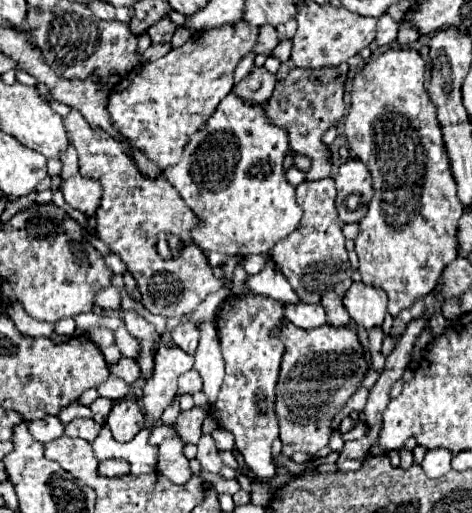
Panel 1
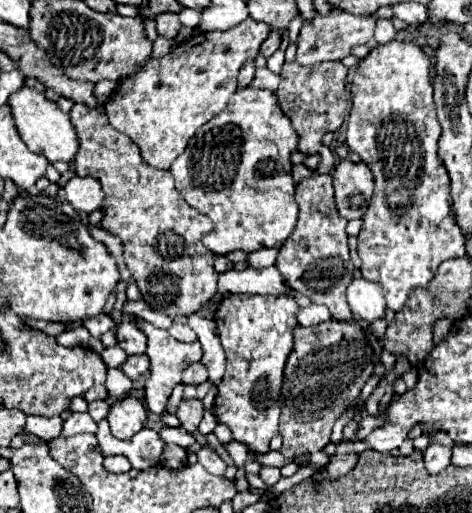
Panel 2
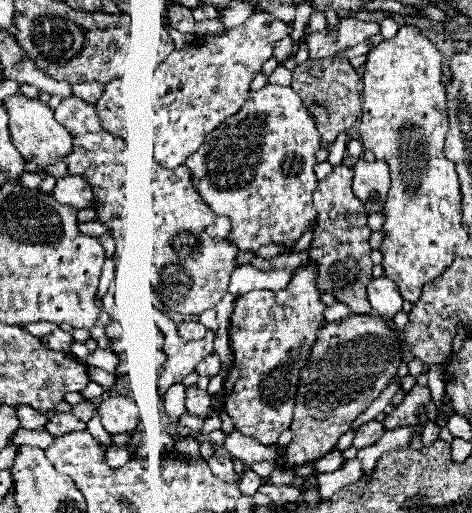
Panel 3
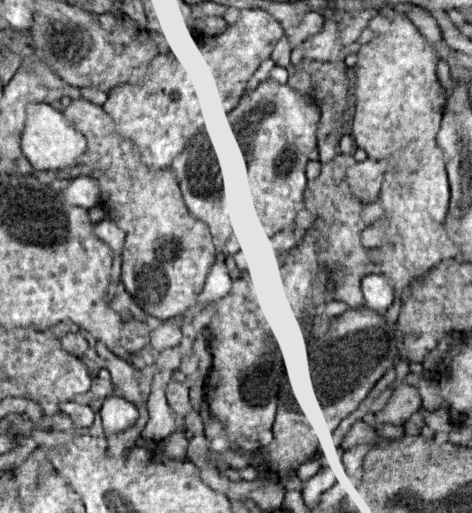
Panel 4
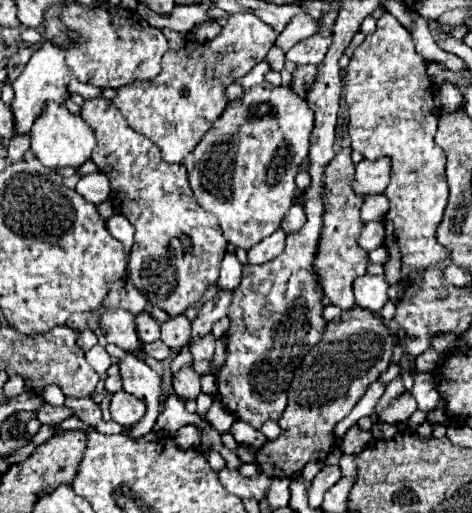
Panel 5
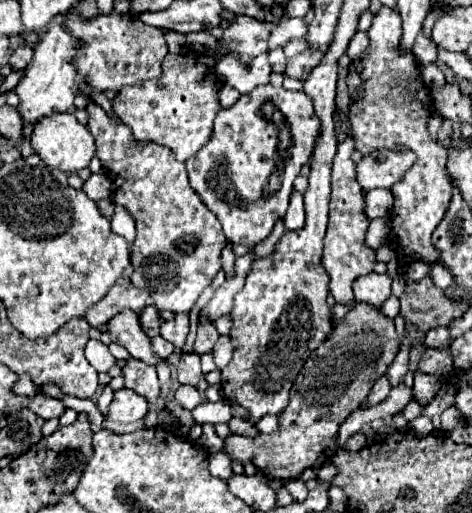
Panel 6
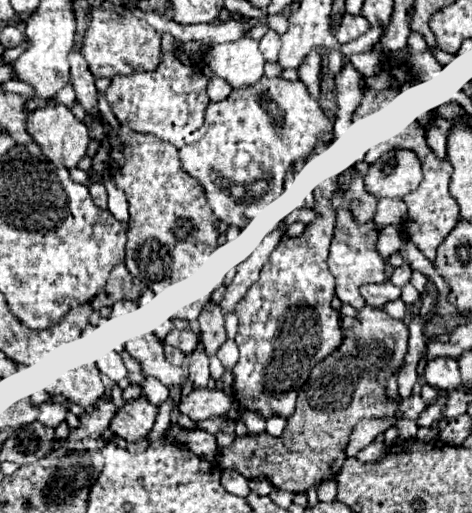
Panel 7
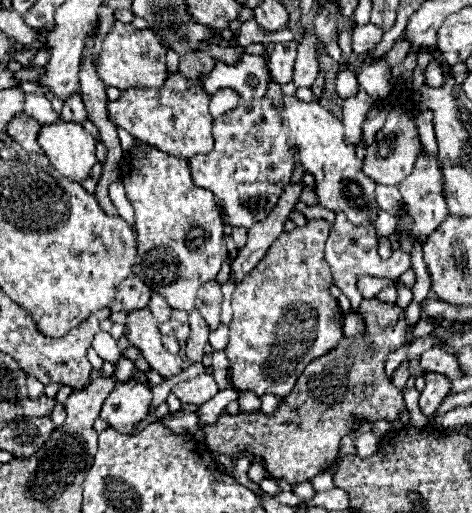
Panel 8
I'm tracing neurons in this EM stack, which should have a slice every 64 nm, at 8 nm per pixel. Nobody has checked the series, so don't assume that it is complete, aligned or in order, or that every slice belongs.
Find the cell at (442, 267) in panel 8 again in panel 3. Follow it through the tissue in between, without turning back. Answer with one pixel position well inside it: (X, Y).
(468, 146)

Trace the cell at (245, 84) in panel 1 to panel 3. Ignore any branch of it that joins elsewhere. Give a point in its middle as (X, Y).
(282, 76)

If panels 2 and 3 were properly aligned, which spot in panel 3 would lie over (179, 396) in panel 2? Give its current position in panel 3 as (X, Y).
(187, 395)

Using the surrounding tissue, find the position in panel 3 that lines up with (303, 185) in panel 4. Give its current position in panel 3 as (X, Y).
(313, 188)

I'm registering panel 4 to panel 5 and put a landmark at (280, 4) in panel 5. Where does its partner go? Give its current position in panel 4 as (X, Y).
(286, 1)

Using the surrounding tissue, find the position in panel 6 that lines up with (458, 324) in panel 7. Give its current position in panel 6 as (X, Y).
(452, 315)

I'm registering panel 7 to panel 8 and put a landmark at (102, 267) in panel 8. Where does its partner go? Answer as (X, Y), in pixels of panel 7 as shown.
(96, 258)

